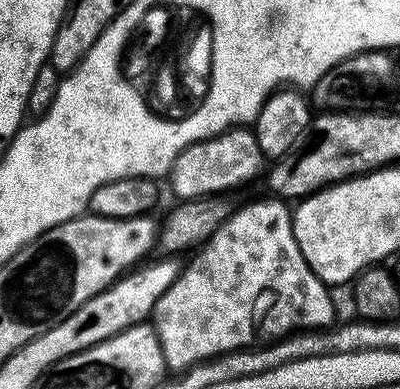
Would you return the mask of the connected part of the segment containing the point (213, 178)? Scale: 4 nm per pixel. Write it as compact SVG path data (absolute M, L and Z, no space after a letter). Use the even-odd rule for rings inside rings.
M236 127L185 147L185 151L181 151L181 155L177 155L171 165L169 182L171 181L172 191L183 201L191 201L194 197L227 195L235 191L231 189L253 180L258 175L259 168L261 173L263 164L265 165L265 158L254 132L247 127Z

